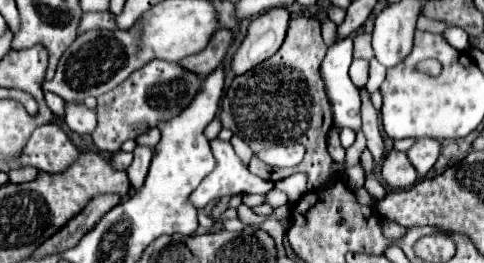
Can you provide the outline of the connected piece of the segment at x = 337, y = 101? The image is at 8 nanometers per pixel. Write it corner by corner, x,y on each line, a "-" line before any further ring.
352,38
332,44
322,62
320,74
324,80
324,88
326,88
330,108
332,108
334,122
342,128
348,126
352,130
358,130
362,126
361,96
359,89
352,84
348,76
352,50
354,50

